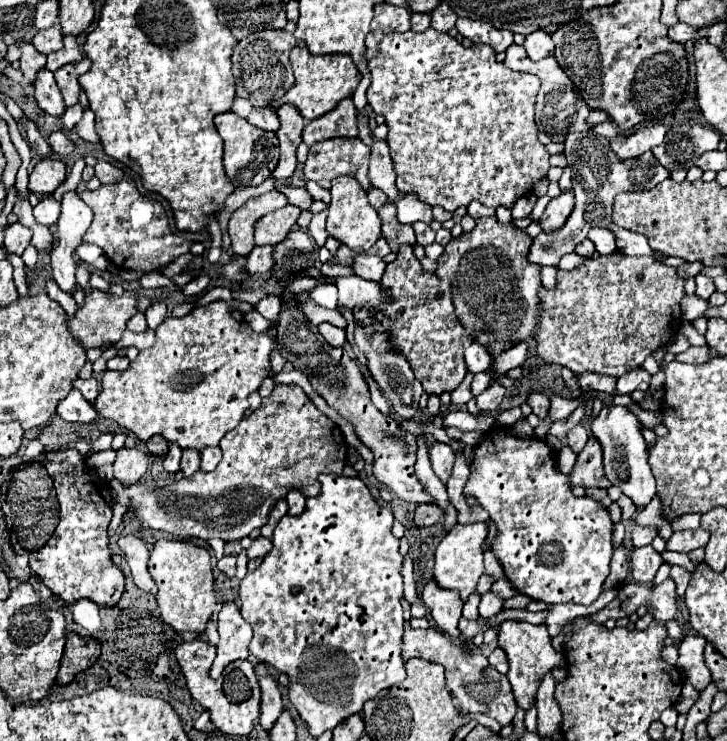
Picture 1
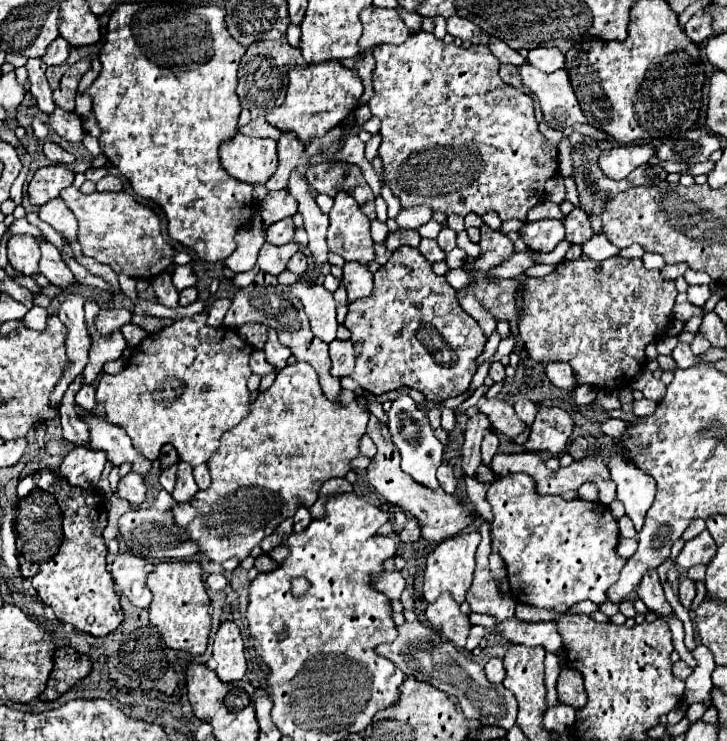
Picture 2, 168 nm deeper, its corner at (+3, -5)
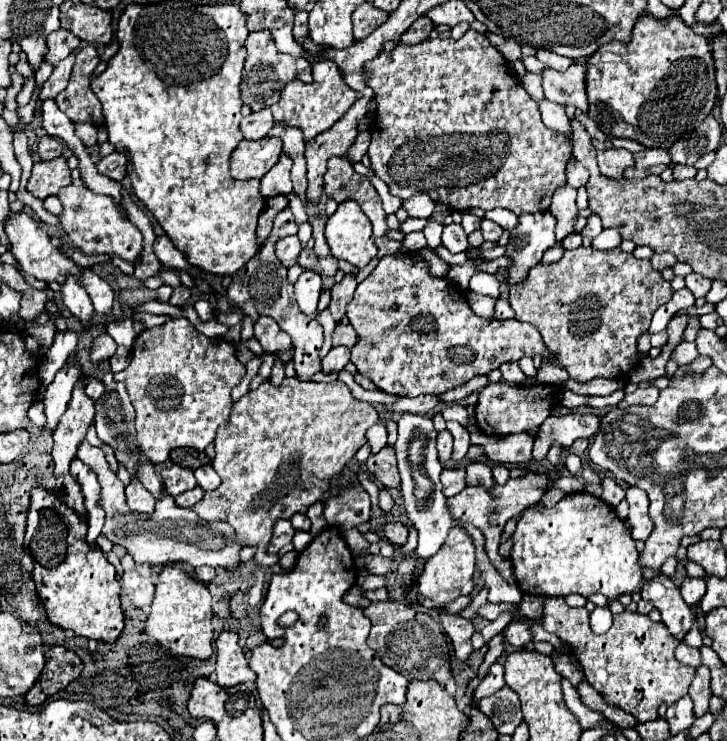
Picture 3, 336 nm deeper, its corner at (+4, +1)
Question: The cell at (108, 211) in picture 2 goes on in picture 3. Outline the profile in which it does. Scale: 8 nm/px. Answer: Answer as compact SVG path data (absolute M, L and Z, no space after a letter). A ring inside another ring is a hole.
M75 185L63 187L57 197L63 203L63 213L59 215L61 225L77 251L87 255L95 255L95 253L117 255L129 263L135 263L139 259L143 251L141 231L123 215L121 207L115 203L113 197L91 193L91 189L75 187Z

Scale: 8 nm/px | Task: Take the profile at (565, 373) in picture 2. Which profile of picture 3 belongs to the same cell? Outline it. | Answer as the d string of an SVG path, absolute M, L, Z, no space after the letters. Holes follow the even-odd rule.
M417 251L381 257L373 273L359 283L353 301L347 305L347 317L357 331L357 343L351 349L351 363L363 377L369 377L385 393L397 393L403 397L417 397L425 393L443 395L445 391L467 383L475 375L487 375L501 363L519 361L521 357L543 355L549 361L557 359L551 355L533 325L517 319L497 321L477 317L463 291L451 285L445 277L433 277L429 273L429 263L425 259L417 259Z

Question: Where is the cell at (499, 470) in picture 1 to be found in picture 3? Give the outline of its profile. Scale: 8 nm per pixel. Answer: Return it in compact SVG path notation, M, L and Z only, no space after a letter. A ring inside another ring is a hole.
M569 493L555 507L543 507L541 503L529 505L523 509L517 529L511 535L513 551L511 563L519 589L525 595L533 597L565 597L569 593L579 593L589 597L593 593L605 595L609 601L617 599L623 593L633 593L643 581L643 573L637 565L637 549L629 529L617 517L615 509L611 509L603 499L589 497L589 493Z

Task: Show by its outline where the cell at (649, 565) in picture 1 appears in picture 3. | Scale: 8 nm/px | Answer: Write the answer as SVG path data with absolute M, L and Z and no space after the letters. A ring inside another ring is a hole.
M659 573L653 579L645 581L641 587L641 597L645 601L651 601L653 607L661 613L661 621L667 625L671 635L675 635L677 639L685 637L685 633L693 625L695 615L681 599L679 587L669 577Z

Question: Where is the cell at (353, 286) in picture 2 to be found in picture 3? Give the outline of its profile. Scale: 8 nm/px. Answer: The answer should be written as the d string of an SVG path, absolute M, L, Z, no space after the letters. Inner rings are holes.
M353 273L345 275L341 283L335 283L331 287L331 303L329 303L329 311L333 315L333 319L339 323L341 317L345 315L345 307L347 303L353 299L353 293L357 289L357 277Z

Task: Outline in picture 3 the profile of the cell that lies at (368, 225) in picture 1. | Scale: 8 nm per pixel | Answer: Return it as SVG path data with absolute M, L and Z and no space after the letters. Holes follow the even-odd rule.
M343 201L329 217L325 237L333 257L345 259L351 265L365 267L371 257L377 255L377 247L371 233L371 223L359 209L357 201Z

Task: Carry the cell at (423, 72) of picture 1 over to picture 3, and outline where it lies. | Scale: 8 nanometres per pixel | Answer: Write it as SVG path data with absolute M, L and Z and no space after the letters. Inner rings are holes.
M467 31L459 41L455 39L425 39L417 45L405 45L399 43L395 45L393 51L389 53L379 53L375 59L367 61L365 65L367 69L371 69L371 77L367 81L367 85L375 91L375 103L377 103L377 117L371 125L371 145L369 145L369 159L371 159L371 169L389 185L391 195L399 197L399 199L409 199L415 193L427 193L433 201L445 203L451 209L457 211L469 211L469 209L495 209L495 207L503 207L513 211L515 215L525 215L525 213L539 213L539 211L547 211L551 205L551 195L555 193L557 187L565 185L565 163L569 159L569 143L565 141L565 137L561 133L555 133L551 129L547 129L541 121L541 113L539 113L539 105L531 99L531 95L523 89L523 85L511 77L507 73L507 61L503 59L503 55L489 43L489 39L483 33L477 31Z

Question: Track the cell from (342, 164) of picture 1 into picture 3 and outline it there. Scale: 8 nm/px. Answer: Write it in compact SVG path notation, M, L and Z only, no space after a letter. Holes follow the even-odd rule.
M331 157L327 163L327 173L323 177L323 193L337 203L345 199L355 199L363 213L369 217L373 225L373 235L383 237L387 231L385 211L381 207L381 197L367 177L355 173L347 157Z

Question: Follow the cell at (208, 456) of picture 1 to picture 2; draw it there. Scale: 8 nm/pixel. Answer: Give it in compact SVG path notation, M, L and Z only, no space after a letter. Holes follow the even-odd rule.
M198 465L194 469L194 479L198 483L200 489L208 489L210 487L210 473L208 473L208 467L206 465Z

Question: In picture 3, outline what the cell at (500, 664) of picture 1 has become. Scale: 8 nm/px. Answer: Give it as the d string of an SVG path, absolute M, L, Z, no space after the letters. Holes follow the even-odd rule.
M493 663L485 675L485 679L479 683L479 687L473 691L473 705L477 705L479 697L487 697L495 691L499 691L505 685L503 679L503 665L501 663Z

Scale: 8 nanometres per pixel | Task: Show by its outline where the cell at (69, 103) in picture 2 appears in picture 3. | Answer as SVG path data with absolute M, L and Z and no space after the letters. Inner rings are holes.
M93 45L83 47L77 53L75 67L71 71L69 87L55 97L57 107L73 121L73 123L93 123L93 125L103 125L103 113L101 113L101 103L95 97L95 93L89 87L89 77L93 69L99 63L97 49Z

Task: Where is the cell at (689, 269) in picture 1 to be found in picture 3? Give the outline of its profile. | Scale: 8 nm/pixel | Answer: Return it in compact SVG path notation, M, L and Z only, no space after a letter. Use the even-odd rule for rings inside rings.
M655 253L653 257L651 257L651 265L653 265L653 269L657 269L657 271L661 271L661 269L665 269L665 267L673 267L677 263L677 259L671 255L671 253Z

